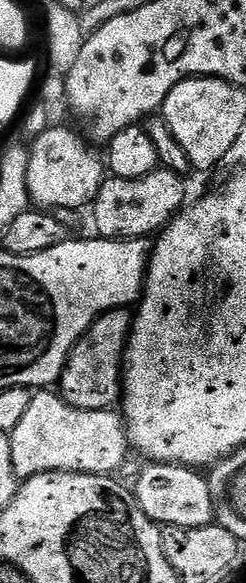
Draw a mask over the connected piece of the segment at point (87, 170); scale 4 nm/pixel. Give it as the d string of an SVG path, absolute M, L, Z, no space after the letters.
M60 124L41 132L30 143L27 196L32 207L44 212L60 212L79 210L86 202L87 205L94 203L105 180L105 162L91 151L94 149L85 141L84 135L75 130Z

